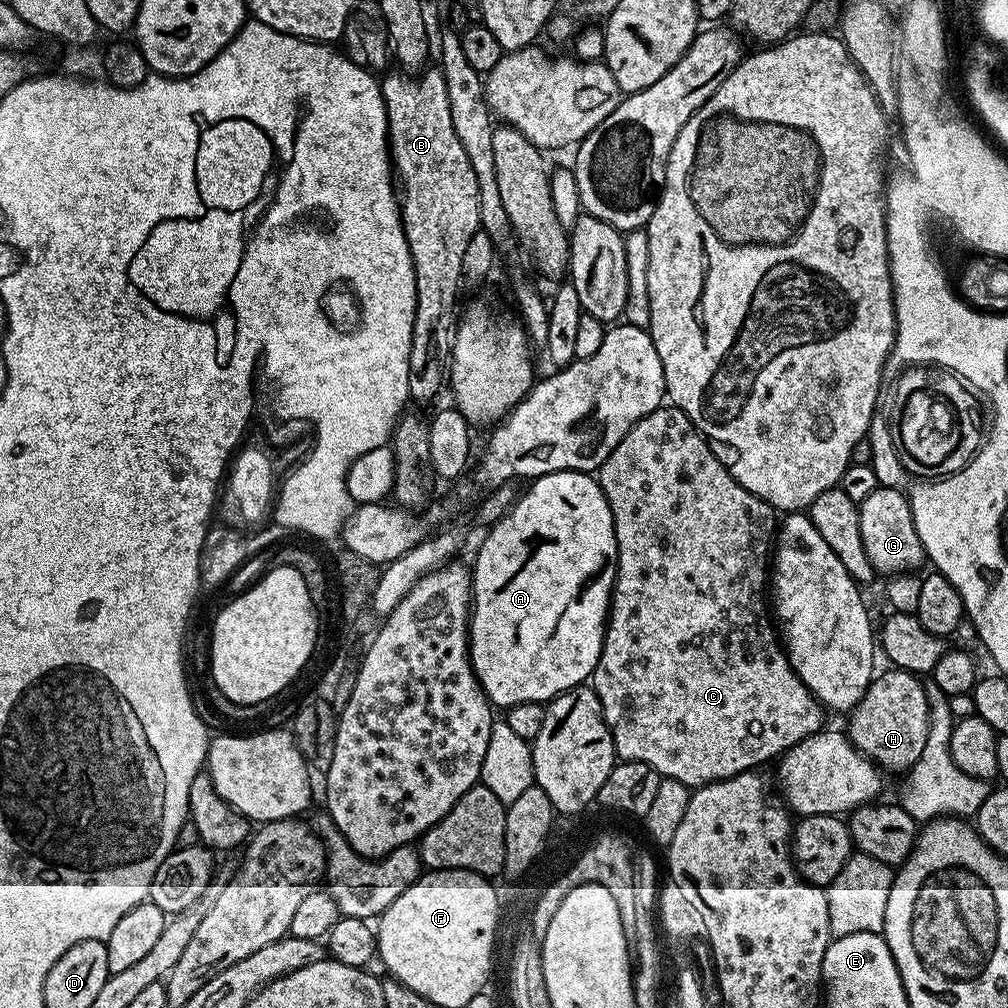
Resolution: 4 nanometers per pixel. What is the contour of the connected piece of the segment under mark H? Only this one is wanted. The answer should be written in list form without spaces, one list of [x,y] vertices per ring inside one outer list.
[[[893,667],[887,671],[872,680],[863,698],[851,710],[846,735],[863,756],[885,773],[904,774],[922,758],[922,750],[926,750],[928,694],[925,685],[920,685],[921,677],[917,673]]]

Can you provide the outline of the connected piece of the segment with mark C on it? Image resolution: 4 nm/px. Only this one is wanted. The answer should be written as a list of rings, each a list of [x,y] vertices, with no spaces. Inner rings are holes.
[[[675,406],[655,408],[650,414],[646,414],[646,418],[639,420],[632,431],[626,434],[626,438],[622,438],[622,442],[614,446],[610,458],[606,458],[606,462],[598,470],[598,479],[614,522],[616,585],[612,588],[612,602],[604,629],[604,648],[591,674],[590,686],[602,702],[602,714],[606,726],[612,732],[617,757],[621,761],[642,762],[662,778],[677,780],[690,790],[695,790],[706,784],[729,780],[731,776],[759,769],[759,764],[772,759],[775,761],[807,736],[821,731],[825,727],[825,709],[790,666],[788,654],[778,639],[778,632],[770,619],[770,608],[766,603],[770,549],[778,532],[778,516],[773,508],[762,498],[750,494],[750,490],[746,490],[730,475],[727,466],[712,453],[711,443],[692,424],[692,419]]]

